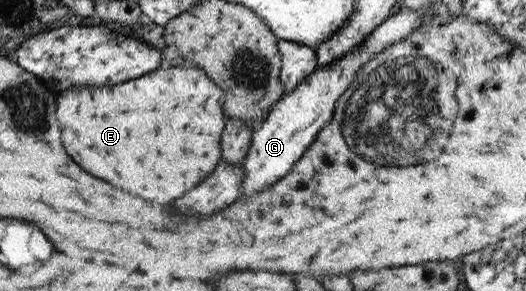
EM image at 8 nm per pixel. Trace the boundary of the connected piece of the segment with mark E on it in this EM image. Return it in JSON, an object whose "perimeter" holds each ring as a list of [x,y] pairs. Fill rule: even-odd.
{"perimeter":[[[185,67],[157,68],[111,88],[65,90],[65,94],[59,94],[57,98],[57,106],[65,112],[65,120],[57,120],[61,126],[61,142],[71,160],[87,174],[109,182],[115,188],[127,190],[127,194],[133,192],[133,196],[145,202],[161,206],[197,186],[217,166],[219,136],[223,130],[221,96],[223,92],[205,76],[203,70]],[[133,164],[177,164],[177,176],[173,176],[173,172],[153,172],[153,176],[137,174]]]}

